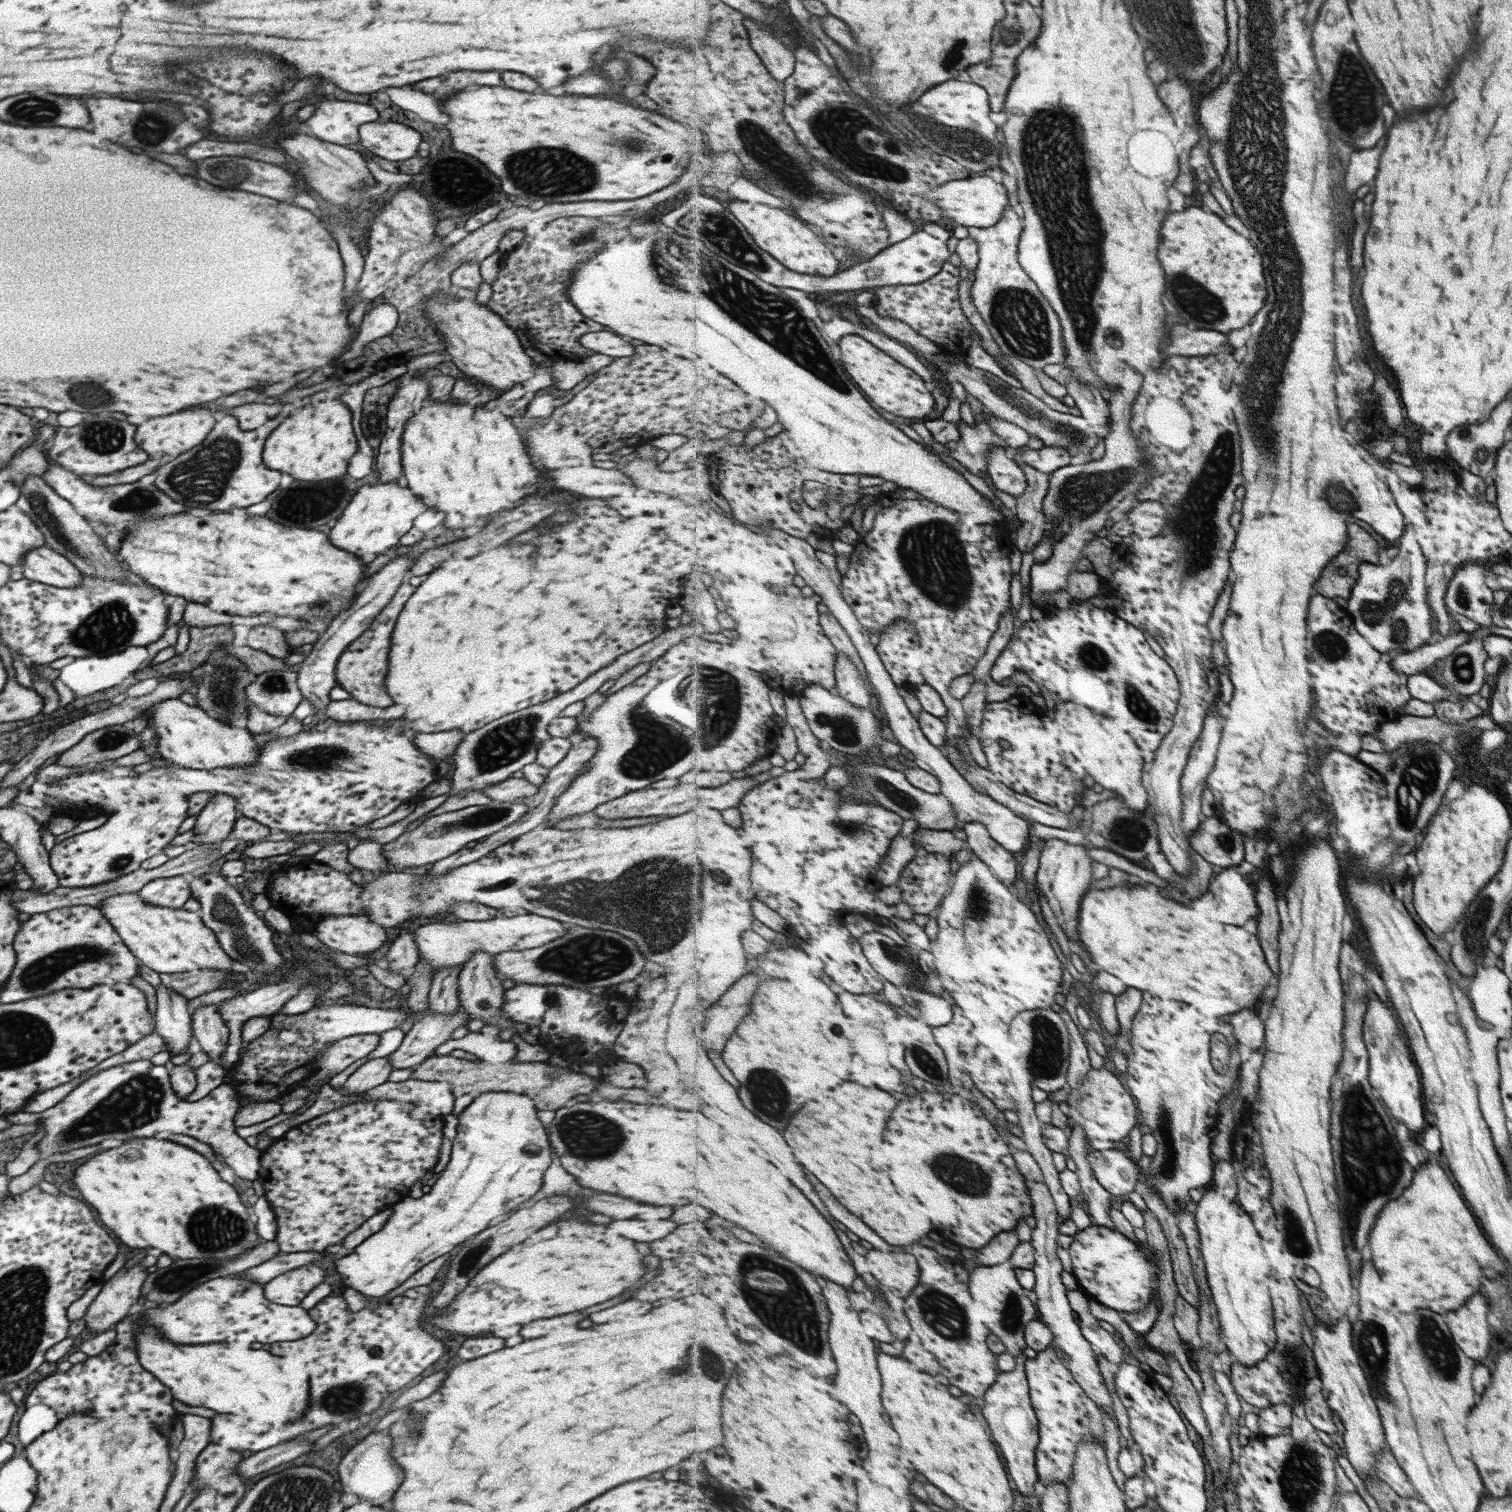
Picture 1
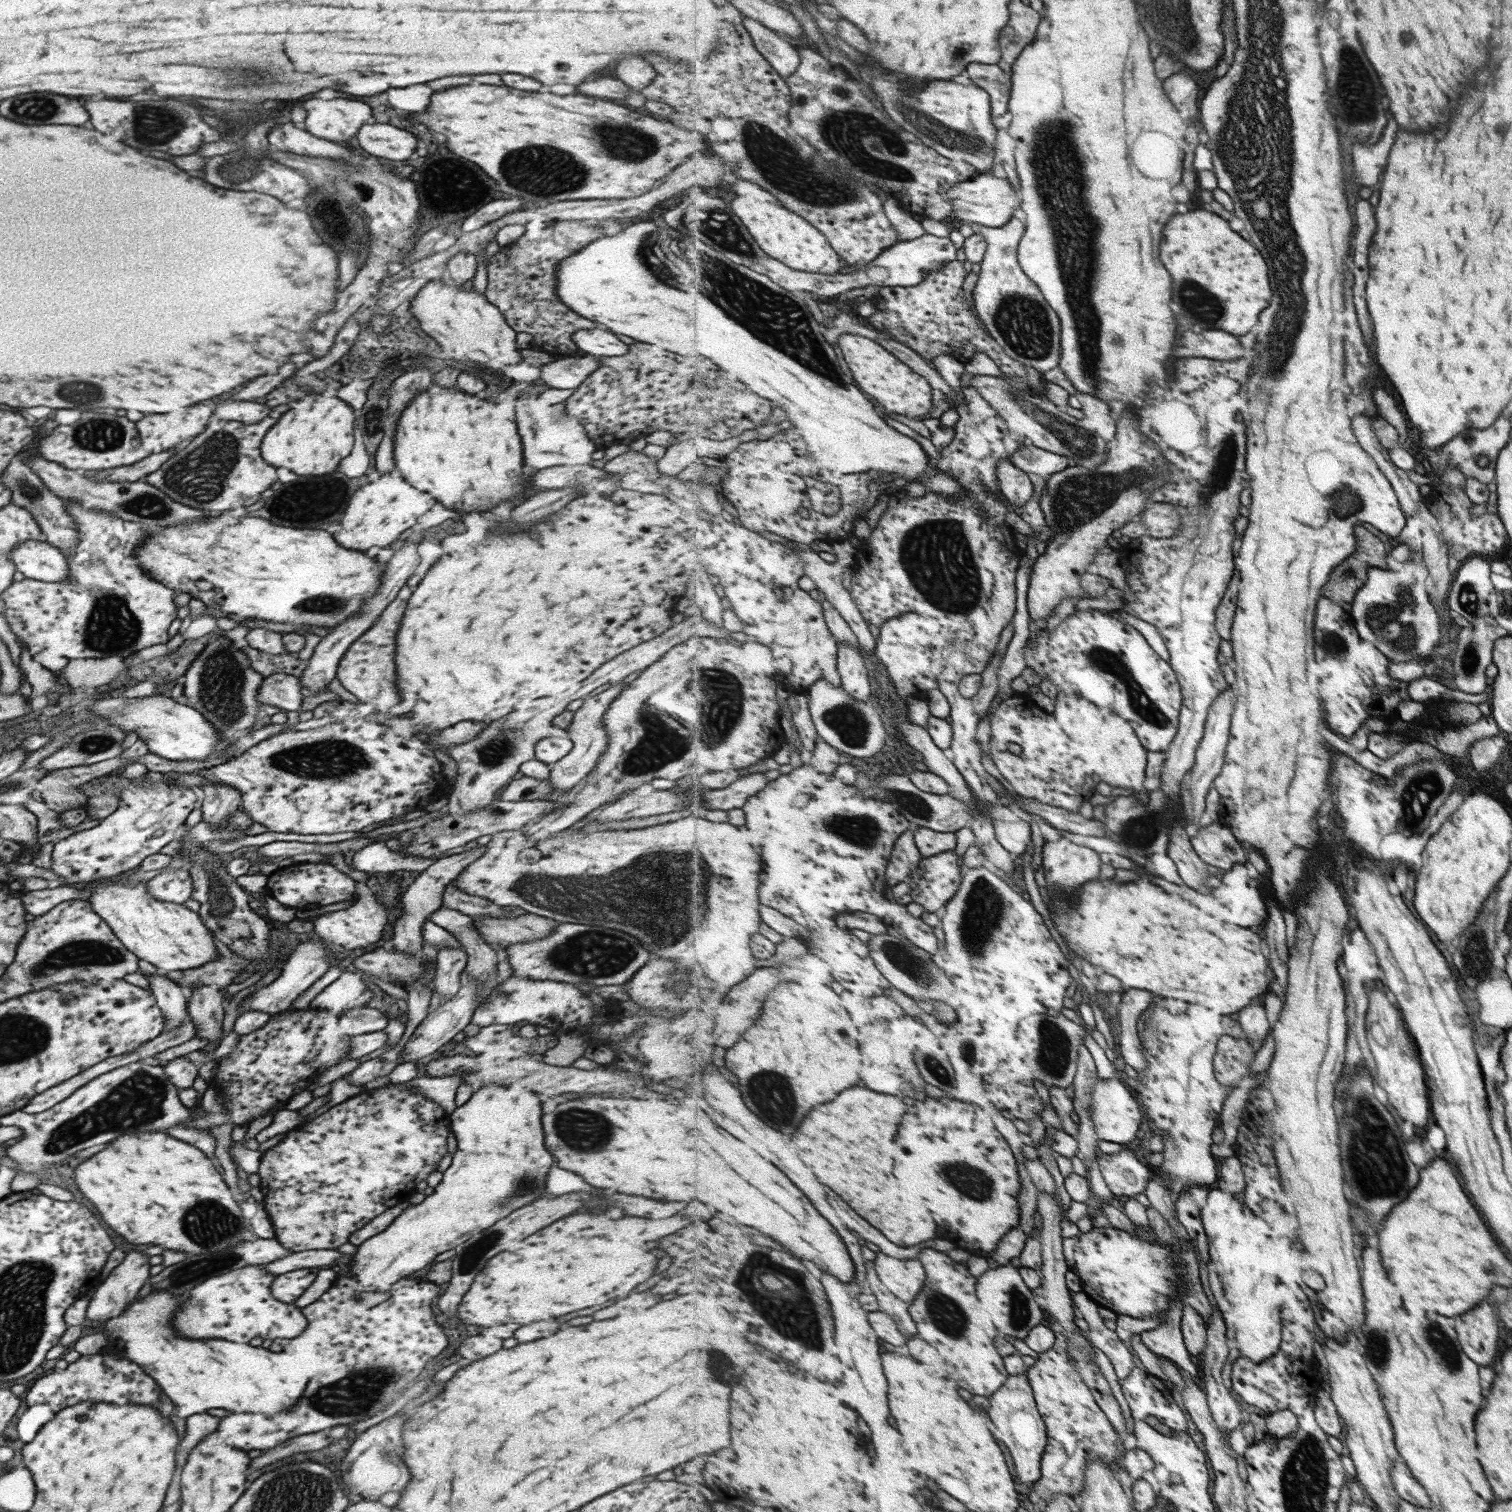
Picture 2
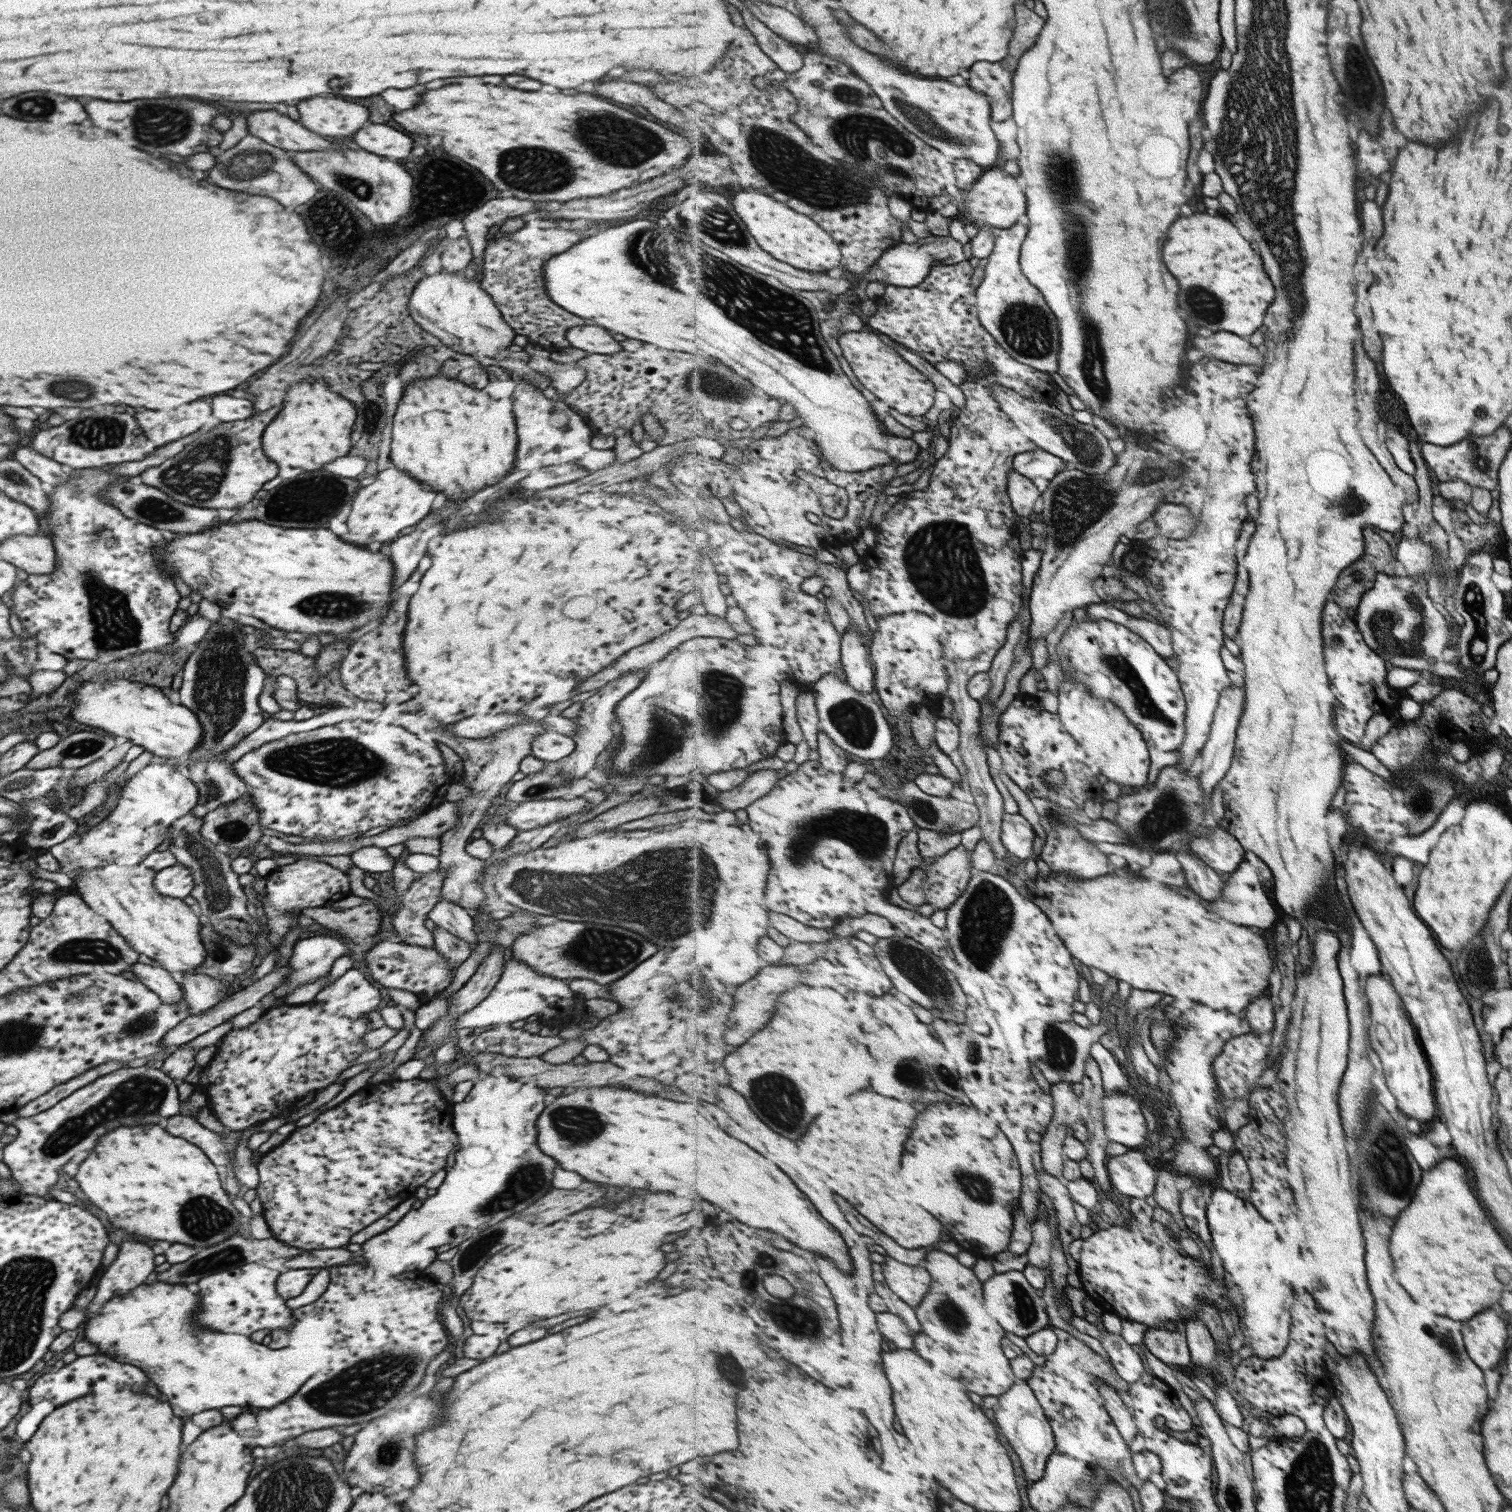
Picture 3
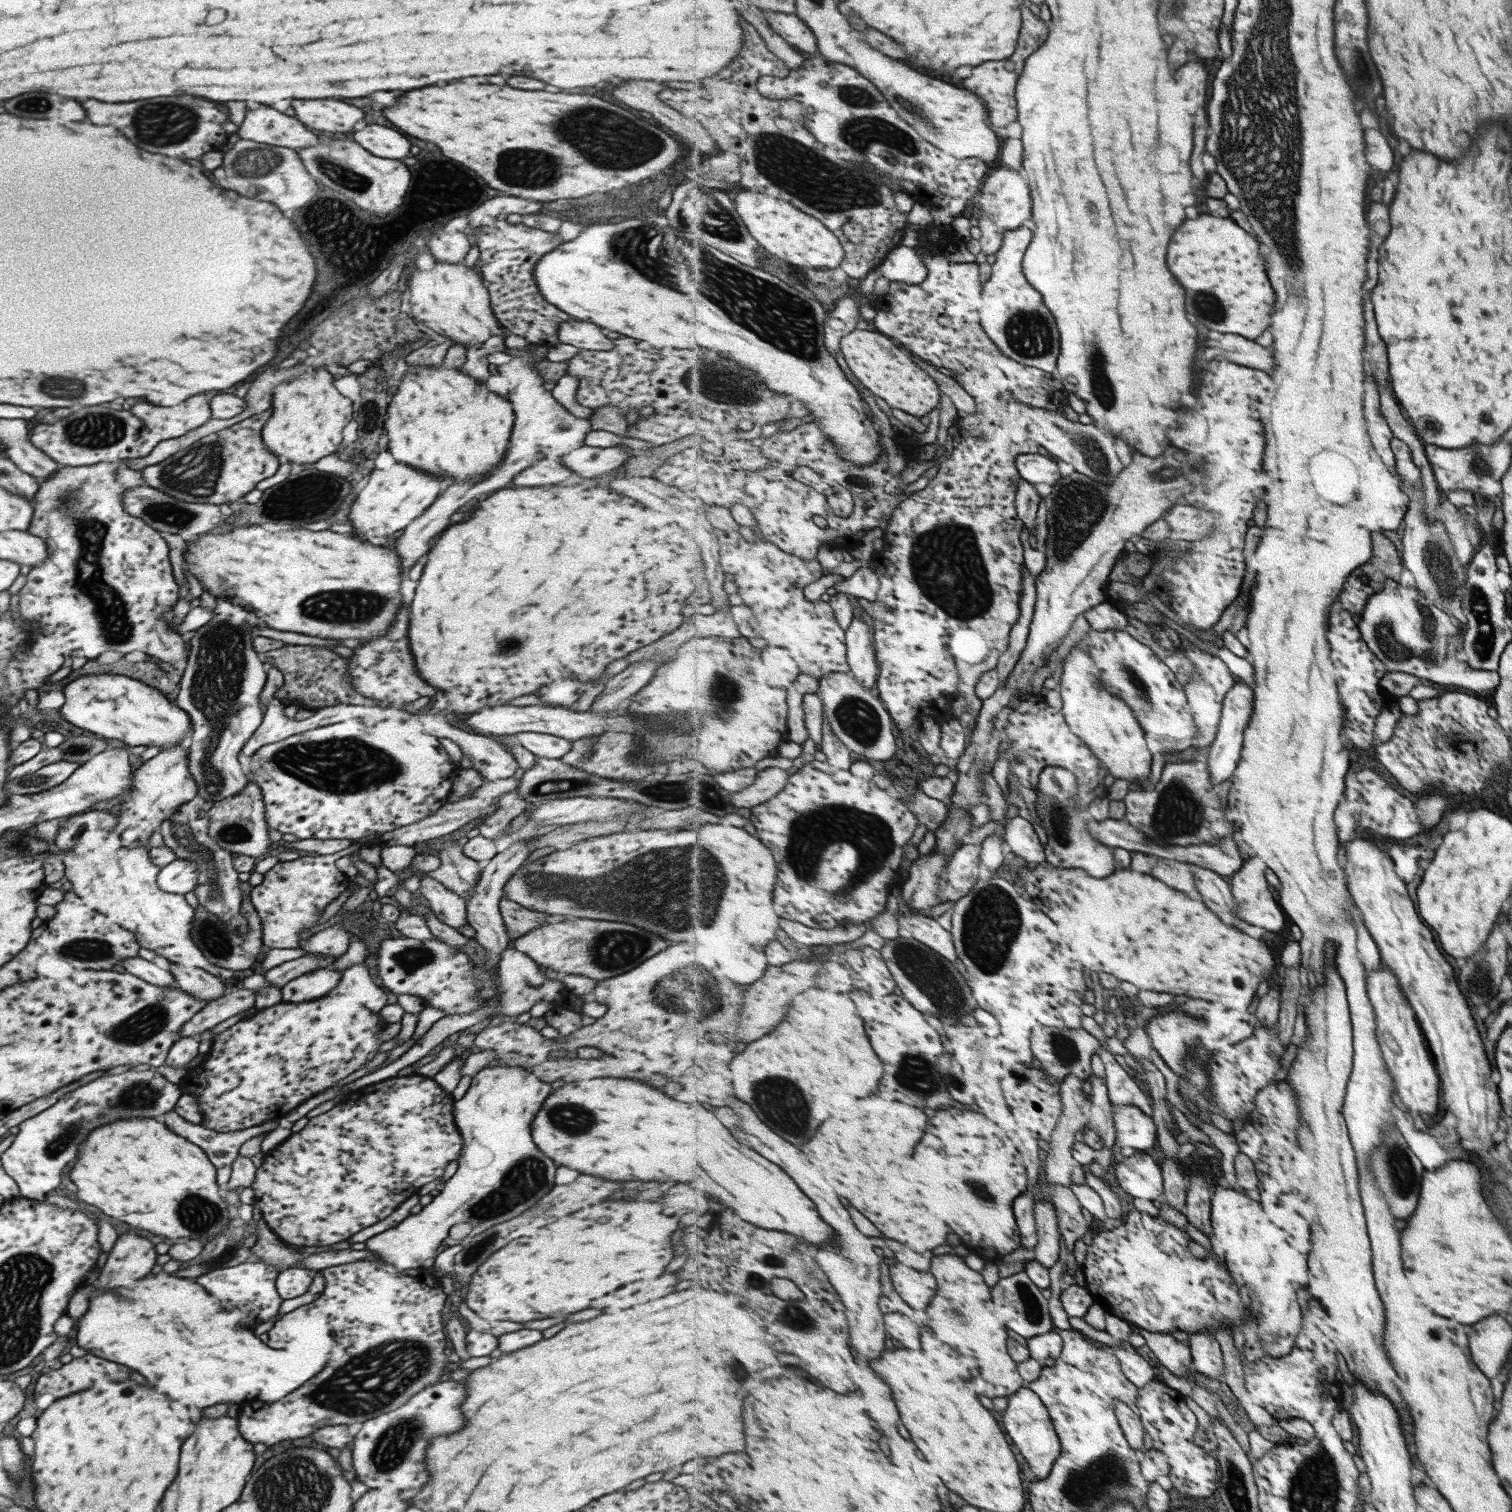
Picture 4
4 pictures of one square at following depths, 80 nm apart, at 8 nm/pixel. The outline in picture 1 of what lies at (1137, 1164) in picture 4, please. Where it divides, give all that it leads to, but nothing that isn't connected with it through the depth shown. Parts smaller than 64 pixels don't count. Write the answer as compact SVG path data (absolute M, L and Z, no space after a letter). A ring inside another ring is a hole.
M1091 1150L1088 1159L1095 1176L1112 1195L1131 1194L1143 1178L1143 1170L1121 1150Z

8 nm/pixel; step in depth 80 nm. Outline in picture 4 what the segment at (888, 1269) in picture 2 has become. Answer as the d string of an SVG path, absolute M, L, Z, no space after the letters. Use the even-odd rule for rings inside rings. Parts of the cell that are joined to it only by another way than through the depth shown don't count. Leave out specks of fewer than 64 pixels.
M898 1262L891 1267L897 1292L915 1310L927 1310L938 1291L938 1280L931 1272L921 1272Z

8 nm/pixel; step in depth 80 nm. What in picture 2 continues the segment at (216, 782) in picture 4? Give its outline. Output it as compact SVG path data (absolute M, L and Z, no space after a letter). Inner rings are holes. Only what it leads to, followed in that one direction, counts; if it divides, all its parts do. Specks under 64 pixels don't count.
M217 635L205 643L202 651L189 663L183 674L182 695L186 704L201 712L223 741L235 741L255 728L256 694L262 677L260 672L251 668L240 648L236 648L226 635ZM201 783L198 794L201 821L207 821L213 828L221 827L229 814L240 806L240 792L221 783Z

